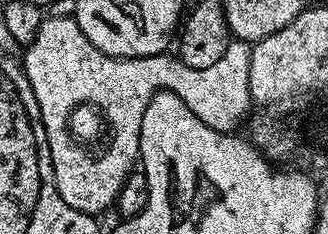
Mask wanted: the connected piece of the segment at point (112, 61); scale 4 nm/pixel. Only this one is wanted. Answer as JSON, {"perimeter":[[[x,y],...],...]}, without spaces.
{"perimeter":[[[51,16],[42,21],[34,41],[27,44],[25,51],[28,52],[22,58],[24,76],[36,98],[40,120],[48,137],[58,193],[62,201],[70,205],[70,209],[78,209],[93,217],[115,204],[122,185],[138,163],[138,159],[128,159],[128,143],[132,143],[132,99],[152,99],[158,91],[169,91],[182,97],[182,101],[190,105],[190,113],[206,121],[206,125],[215,131],[245,122],[249,114],[248,107],[253,106],[250,93],[252,47],[243,41],[229,42],[222,58],[207,69],[190,69],[190,65],[172,53],[164,53],[158,59],[149,60],[119,59],[107,55],[88,40],[75,18]]]}

